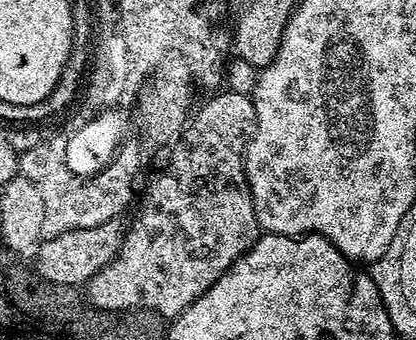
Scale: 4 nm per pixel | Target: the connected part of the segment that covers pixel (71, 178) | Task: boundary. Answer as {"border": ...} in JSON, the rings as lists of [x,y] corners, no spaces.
{"border":[[[46,138],[38,141],[34,148],[20,154],[18,168],[20,174],[30,180],[40,192],[44,200],[46,215],[44,216],[42,238],[55,238],[69,230],[90,228],[90,190],[78,190],[78,179],[68,170],[65,160],[66,138]]]}

